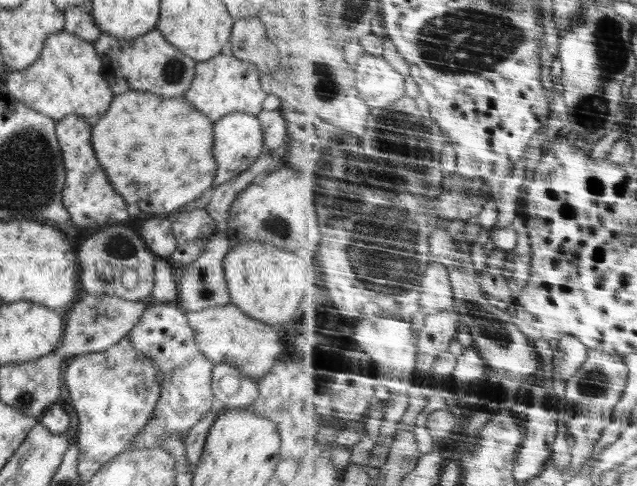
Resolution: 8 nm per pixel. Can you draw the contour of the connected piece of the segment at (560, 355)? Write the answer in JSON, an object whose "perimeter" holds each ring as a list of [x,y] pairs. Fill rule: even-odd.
{"perimeter":[[[574,335],[562,337],[554,356],[554,372],[565,381],[572,378],[589,358],[589,346]]]}

